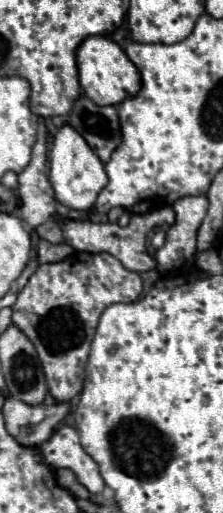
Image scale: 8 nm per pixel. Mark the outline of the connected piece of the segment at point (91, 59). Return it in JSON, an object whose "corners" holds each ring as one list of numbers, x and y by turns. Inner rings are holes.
{"corners":[[92,35,84,39,76,49,76,65,78,65,78,81,82,93,90,97,96,105,118,105,128,95,136,95,140,89,140,75,134,63,126,57,118,43,104,35]]}

